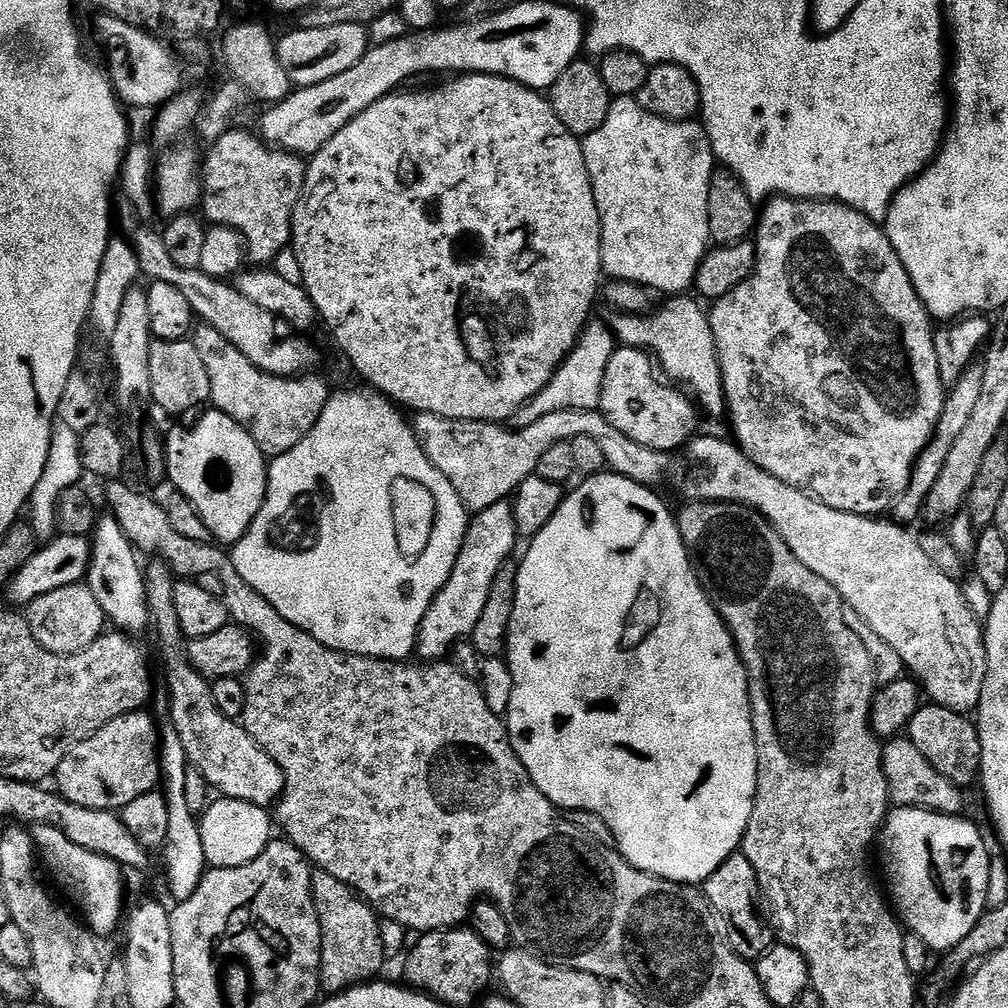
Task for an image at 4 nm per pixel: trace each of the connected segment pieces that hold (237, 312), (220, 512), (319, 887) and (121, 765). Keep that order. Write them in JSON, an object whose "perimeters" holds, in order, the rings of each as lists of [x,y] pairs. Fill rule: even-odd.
{"perimeters":[[[[142,226],[136,228],[130,237],[130,243],[138,254],[141,275],[148,276],[154,282],[166,282],[177,290],[182,290],[186,297],[186,302],[190,302],[192,315],[197,321],[214,326],[226,342],[230,342],[258,370],[269,372],[275,376],[299,376],[307,373],[316,364],[316,348],[310,341],[304,340],[303,335],[293,334],[292,325],[287,324],[282,318],[270,314],[270,310],[262,310],[262,306],[257,306],[255,302],[250,302],[243,294],[238,294],[238,290],[231,283],[215,276],[208,276],[201,272],[199,268],[194,270],[182,270],[171,261],[170,254],[167,253],[163,235],[159,231],[152,231]]],[[[208,411],[203,413],[205,416],[193,428],[176,428],[169,434],[164,444],[166,476],[167,479],[172,479],[172,484],[176,487],[173,489],[186,497],[194,510],[198,510],[213,541],[220,546],[235,546],[250,530],[258,510],[262,510],[268,489],[269,461],[264,449],[258,446],[258,442],[254,442],[254,438],[250,438],[241,424],[234,422],[234,418],[224,412]]],[[[319,870],[312,873],[312,897],[322,930],[321,989],[328,994],[339,994],[375,981],[379,977],[376,975],[384,968],[384,936],[380,933],[382,920],[376,909],[349,884],[338,882],[334,874]]],[[[147,711],[114,718],[90,738],[78,742],[62,758],[54,777],[55,791],[74,806],[116,812],[141,794],[157,791],[160,778],[160,734]]]]}

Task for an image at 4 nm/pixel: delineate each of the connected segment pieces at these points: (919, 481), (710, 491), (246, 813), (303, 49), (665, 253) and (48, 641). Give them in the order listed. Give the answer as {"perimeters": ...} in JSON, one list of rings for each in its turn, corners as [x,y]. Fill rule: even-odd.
{"perimeters":[[[[974,362],[957,378],[956,383],[951,385],[950,391],[944,398],[944,409],[938,418],[936,432],[929,444],[922,450],[920,457],[917,458],[906,490],[897,498],[890,509],[893,521],[908,526],[911,525],[911,520],[917,519],[919,521],[921,519],[924,503],[928,501],[930,490],[934,490],[934,482],[938,482],[938,474],[942,474],[942,466],[946,466],[946,457],[950,454],[950,446],[954,446],[958,434],[962,434],[962,430],[966,430],[966,422],[970,422],[970,414],[974,414],[974,406],[982,394],[983,374],[983,363]]],[[[697,435],[695,439],[687,445],[686,452],[692,455],[692,460],[696,464],[702,464],[696,469],[684,484],[684,500],[695,502],[698,500],[713,500],[719,504],[742,504],[752,509],[753,512],[764,517],[776,533],[784,539],[784,545],[792,551],[793,557],[802,562],[802,566],[806,566],[810,570],[814,570],[814,574],[818,574],[818,578],[822,578],[826,582],[830,582],[830,586],[834,586],[834,590],[840,595],[840,599],[845,604],[849,604],[862,616],[864,621],[878,634],[878,638],[882,638],[886,642],[886,646],[892,646],[895,653],[901,656],[905,669],[918,681],[923,695],[929,701],[938,706],[946,706],[946,710],[954,710],[955,712],[963,712],[972,714],[979,709],[980,699],[982,698],[982,686],[986,682],[986,670],[988,663],[986,662],[986,650],[984,649],[984,628],[981,621],[972,613],[967,600],[964,597],[961,585],[955,580],[946,578],[941,570],[934,562],[930,562],[929,556],[919,546],[919,542],[915,535],[908,533],[907,527],[901,526],[896,522],[889,522],[884,518],[873,518],[870,516],[855,516],[849,512],[842,510],[834,510],[830,506],[826,506],[822,501],[817,500],[815,496],[800,491],[798,488],[790,487],[786,482],[782,482],[778,478],[774,478],[774,474],[770,474],[766,470],[762,470],[753,460],[745,454],[739,444],[731,439],[719,440],[716,436]]],[[[216,798],[209,803],[208,808],[205,812],[199,817],[200,822],[200,833],[202,834],[202,850],[206,850],[206,858],[208,859],[209,865],[213,868],[233,868],[234,866],[246,866],[250,862],[254,862],[254,858],[258,858],[258,854],[262,854],[262,850],[266,850],[266,846],[272,839],[274,839],[274,832],[272,832],[272,824],[274,828],[274,820],[270,817],[269,809],[259,808],[254,806],[250,802],[242,802],[241,800],[230,800],[227,798]]],[[[343,24],[342,26],[326,26],[325,28],[306,28],[297,26],[293,32],[279,37],[276,53],[282,66],[290,74],[296,88],[309,88],[318,82],[326,82],[326,78],[338,78],[338,74],[346,74],[350,66],[358,66],[369,50],[368,29],[363,24]]],[[[622,96],[613,99],[610,110],[606,114],[606,122],[602,122],[602,126],[598,126],[598,130],[594,130],[588,136],[583,137],[582,143],[584,145],[584,157],[586,158],[586,170],[590,174],[590,182],[594,190],[594,198],[598,206],[598,214],[600,215],[600,267],[605,273],[609,272],[609,277],[612,280],[625,280],[626,282],[634,282],[635,284],[643,284],[649,289],[657,290],[661,288],[662,291],[668,292],[664,294],[684,294],[689,291],[696,283],[696,275],[698,274],[698,266],[704,260],[704,255],[707,254],[710,247],[712,235],[710,234],[710,218],[708,217],[708,207],[710,206],[710,182],[712,181],[713,172],[717,171],[718,161],[712,154],[712,143],[708,137],[707,132],[704,131],[703,123],[697,122],[695,119],[691,120],[667,120],[658,114],[650,114],[650,110],[646,110],[638,103],[638,101],[631,96]]],[[[84,582],[62,586],[62,590],[50,590],[50,594],[42,594],[42,598],[27,605],[26,619],[40,647],[63,656],[86,650],[86,646],[90,646],[106,631],[106,617],[102,606],[94,598],[92,589]]]]}

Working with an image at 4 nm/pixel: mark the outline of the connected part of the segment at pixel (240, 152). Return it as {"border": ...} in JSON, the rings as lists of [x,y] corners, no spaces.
{"border":[[[239,126],[233,127],[226,134],[222,134],[218,139],[211,141],[208,157],[202,160],[202,216],[209,225],[219,226],[221,228],[233,228],[235,232],[239,232],[246,241],[246,256],[253,265],[256,266],[272,266],[275,260],[279,258],[283,252],[292,243],[292,212],[298,206],[300,197],[304,195],[304,178],[306,175],[306,164],[301,157],[295,152],[286,152],[283,148],[275,147],[266,143],[255,131],[243,132]]]}

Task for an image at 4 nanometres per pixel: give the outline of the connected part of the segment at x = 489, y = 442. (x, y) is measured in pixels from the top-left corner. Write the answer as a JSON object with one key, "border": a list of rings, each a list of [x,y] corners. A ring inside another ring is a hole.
{"border":[[[571,408],[545,412],[545,416],[538,417],[525,428],[508,428],[512,426],[490,420],[455,420],[425,415],[418,435],[432,465],[442,470],[460,501],[472,514],[486,510],[486,506],[494,506],[494,502],[508,500],[526,478],[536,475],[538,462],[542,462],[542,454],[546,454],[550,446],[568,442],[578,434],[586,434],[602,446],[608,468],[617,476],[629,476],[639,484],[656,486],[672,468],[673,453],[650,450],[650,446],[641,446],[634,442],[634,438],[626,438],[622,430],[610,426],[599,410]]]}

